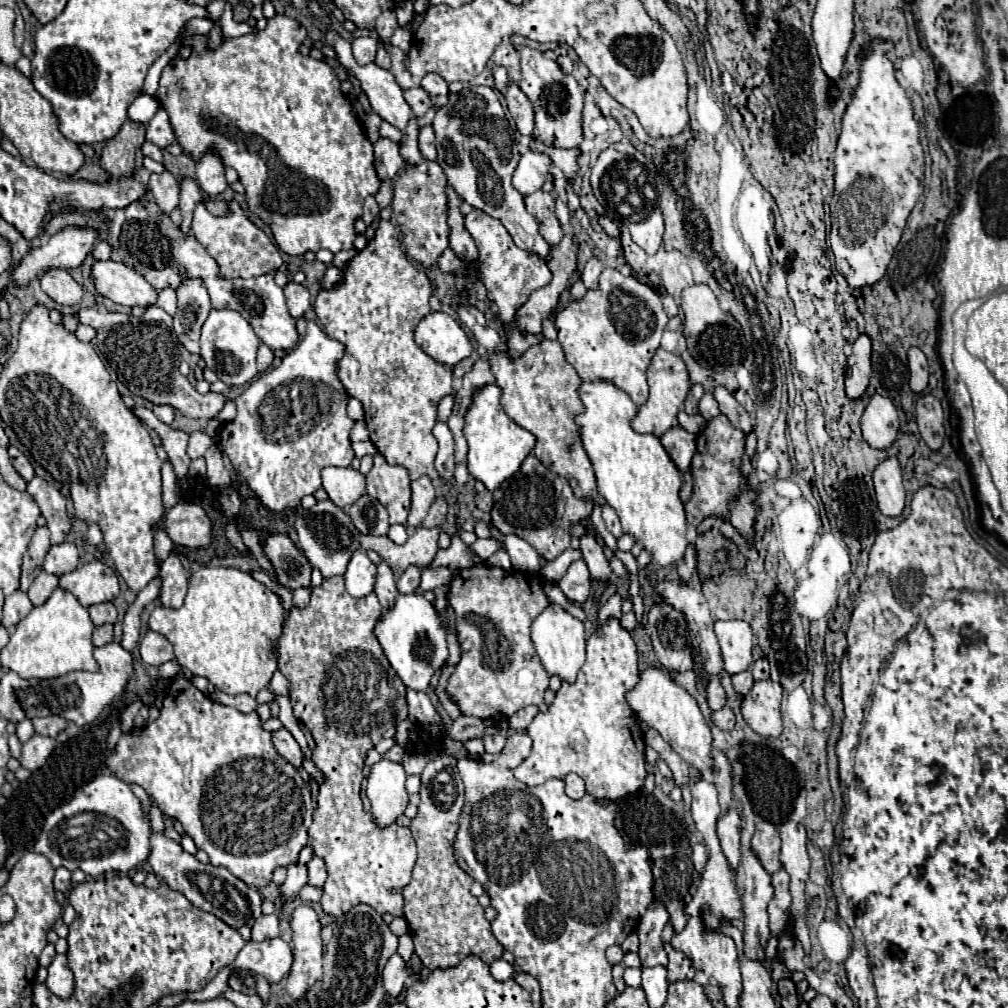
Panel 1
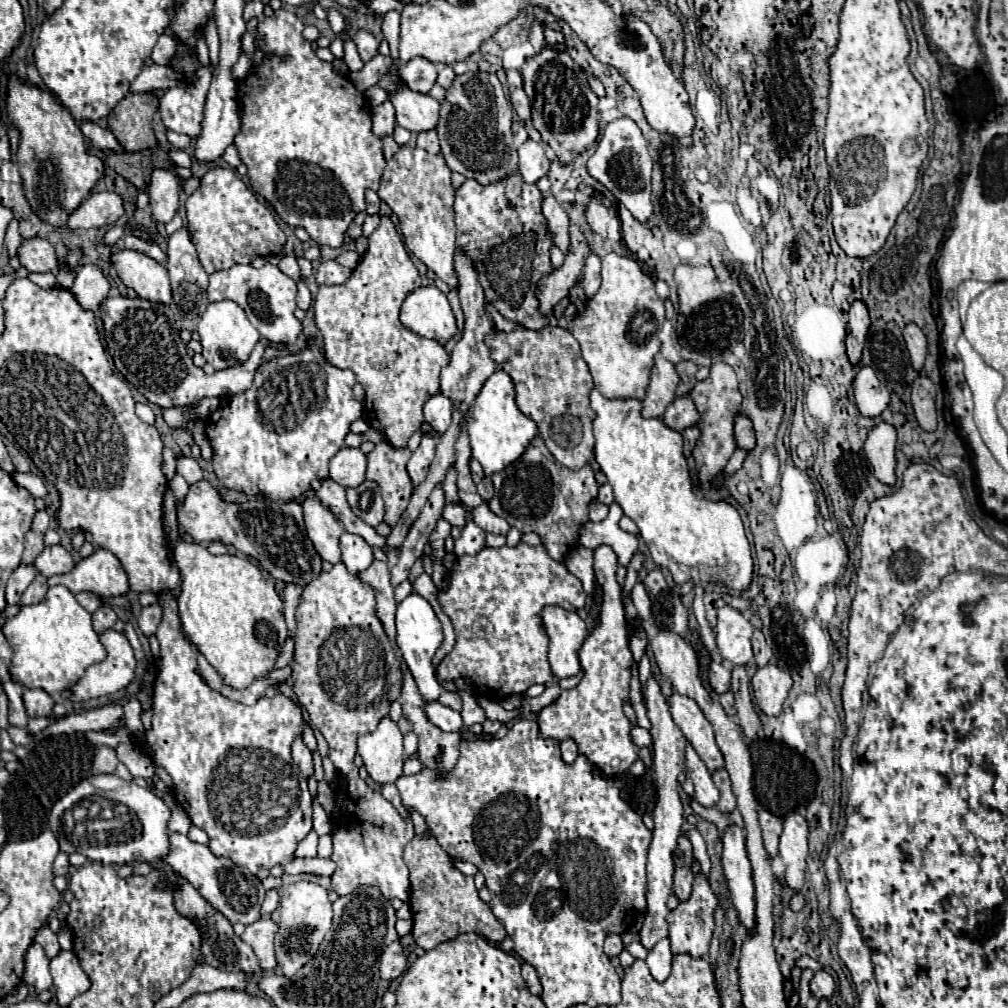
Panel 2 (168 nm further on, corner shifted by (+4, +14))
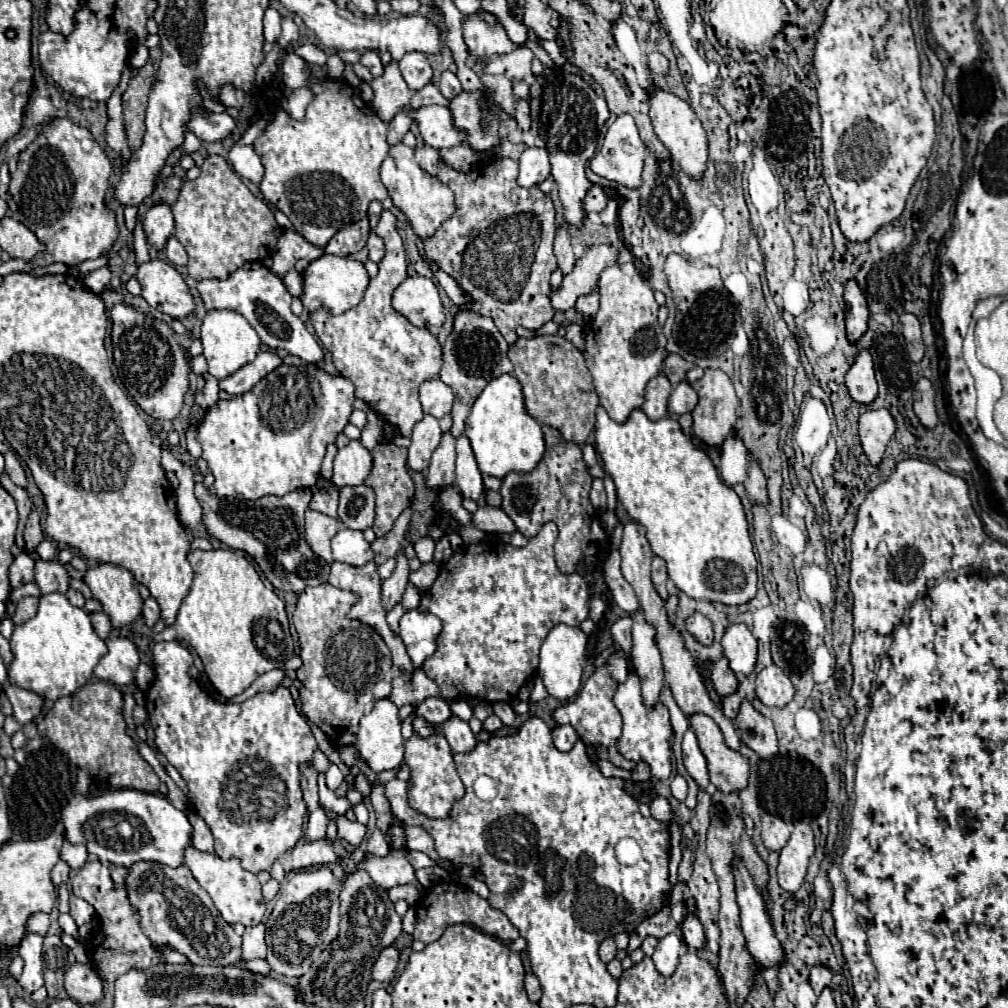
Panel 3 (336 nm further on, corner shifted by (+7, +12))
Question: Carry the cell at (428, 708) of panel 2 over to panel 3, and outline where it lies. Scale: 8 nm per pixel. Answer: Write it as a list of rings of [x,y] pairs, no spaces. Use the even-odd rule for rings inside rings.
[[[456,716],[450,718],[450,720],[442,726],[442,730],[444,730],[444,736],[446,736],[446,740],[448,740],[448,744],[450,744],[450,748],[452,748],[454,754],[472,752],[474,746],[478,744],[478,740],[476,740],[476,736],[472,734],[468,722],[464,722],[464,720],[456,718]]]

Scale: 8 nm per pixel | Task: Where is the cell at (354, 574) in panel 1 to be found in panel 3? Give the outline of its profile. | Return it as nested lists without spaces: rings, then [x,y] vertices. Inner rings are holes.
[[[342,528],[332,538],[332,556],[336,562],[352,564],[352,566],[364,566],[374,558],[370,544],[364,540],[362,532]]]

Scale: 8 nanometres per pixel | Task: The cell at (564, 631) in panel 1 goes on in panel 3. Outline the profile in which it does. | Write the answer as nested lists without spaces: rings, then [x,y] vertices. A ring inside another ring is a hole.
[[[566,624],[554,626],[540,648],[540,666],[538,666],[538,676],[542,678],[548,694],[560,702],[574,698],[582,684],[584,664],[586,664],[586,634],[580,628],[572,628]]]

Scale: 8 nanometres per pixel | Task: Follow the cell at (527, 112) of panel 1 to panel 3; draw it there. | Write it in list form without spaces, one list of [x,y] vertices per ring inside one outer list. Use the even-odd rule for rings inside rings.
[[[518,100],[514,118],[518,122],[518,128],[522,132],[528,132],[528,128],[530,128],[530,106],[528,106],[528,100]]]

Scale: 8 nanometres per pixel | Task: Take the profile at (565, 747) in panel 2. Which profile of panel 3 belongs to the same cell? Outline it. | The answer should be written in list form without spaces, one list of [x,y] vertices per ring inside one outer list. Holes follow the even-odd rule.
[[[566,724],[566,726],[556,726],[552,730],[552,738],[554,738],[554,744],[560,752],[568,752],[574,746],[574,742],[578,740],[578,734],[572,726]]]

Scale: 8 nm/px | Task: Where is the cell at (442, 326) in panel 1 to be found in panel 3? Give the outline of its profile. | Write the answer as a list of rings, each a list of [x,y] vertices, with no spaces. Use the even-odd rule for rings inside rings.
[[[408,276],[392,294],[392,308],[414,326],[436,332],[444,324],[444,306],[434,282],[426,276]]]

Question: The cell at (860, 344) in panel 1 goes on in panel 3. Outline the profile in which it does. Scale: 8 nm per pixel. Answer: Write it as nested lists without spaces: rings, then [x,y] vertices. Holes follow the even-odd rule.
[[[848,280],[844,284],[844,302],[846,302],[844,314],[846,314],[848,340],[856,342],[868,328],[868,304],[856,280]]]

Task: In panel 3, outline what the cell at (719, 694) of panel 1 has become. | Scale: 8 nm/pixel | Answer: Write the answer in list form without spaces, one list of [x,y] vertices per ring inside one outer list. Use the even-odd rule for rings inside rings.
[[[720,658],[714,668],[712,668],[712,682],[714,682],[714,688],[720,696],[730,696],[738,690],[738,680],[734,676],[734,672],[730,670],[728,666],[728,660],[726,658]]]

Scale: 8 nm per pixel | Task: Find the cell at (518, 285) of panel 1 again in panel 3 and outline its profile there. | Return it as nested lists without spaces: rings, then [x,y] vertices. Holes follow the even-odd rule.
[[[488,158],[478,160],[470,172],[458,172],[444,160],[438,162],[438,180],[454,192],[456,210],[454,214],[438,228],[438,232],[424,240],[424,252],[440,270],[448,272],[460,288],[472,298],[462,310],[472,310],[480,316],[492,318],[500,334],[508,344],[518,340],[516,328],[540,328],[554,316],[550,304],[550,274],[558,268],[554,256],[554,236],[556,236],[556,218],[554,204],[548,194],[538,186],[522,188],[516,182],[518,162],[510,158]]]

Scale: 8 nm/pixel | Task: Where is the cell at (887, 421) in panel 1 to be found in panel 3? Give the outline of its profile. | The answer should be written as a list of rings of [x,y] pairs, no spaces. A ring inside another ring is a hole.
[[[868,350],[858,352],[854,364],[846,372],[846,386],[850,390],[850,396],[860,404],[874,402],[878,394],[876,378],[874,378],[874,364]]]

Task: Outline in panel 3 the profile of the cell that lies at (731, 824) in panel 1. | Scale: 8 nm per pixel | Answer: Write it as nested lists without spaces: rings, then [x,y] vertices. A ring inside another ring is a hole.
[[[734,860],[734,878],[736,878],[736,894],[738,894],[738,906],[740,906],[740,924],[742,924],[742,932],[746,936],[748,950],[754,956],[758,966],[778,968],[784,962],[784,948],[774,934],[770,916],[766,912],[766,904],[762,900],[762,894],[756,890],[752,876],[748,874],[748,870],[744,868],[744,864],[740,860]]]

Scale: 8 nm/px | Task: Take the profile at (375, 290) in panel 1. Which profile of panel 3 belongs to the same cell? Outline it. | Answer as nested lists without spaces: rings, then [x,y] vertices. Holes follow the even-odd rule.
[[[384,210],[374,232],[384,238],[386,256],[378,264],[380,272],[370,280],[360,304],[338,316],[320,308],[310,314],[310,322],[322,340],[322,346],[332,354],[332,362],[338,372],[352,380],[356,398],[366,400],[372,410],[380,412],[388,424],[396,426],[402,436],[408,438],[414,424],[424,416],[418,400],[418,388],[424,380],[438,376],[442,368],[442,348],[430,330],[410,324],[390,304],[392,292],[408,276],[404,244],[396,230],[396,216],[390,210]]]

